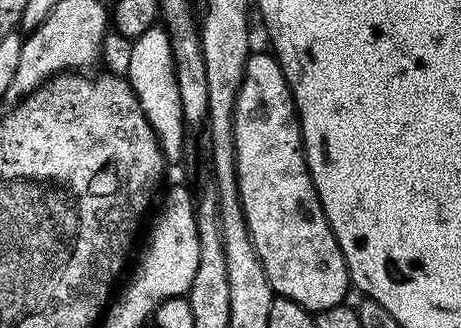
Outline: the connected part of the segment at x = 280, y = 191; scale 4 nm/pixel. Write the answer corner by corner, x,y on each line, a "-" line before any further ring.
250,53
245,65
245,75
241,80
241,87
235,100
235,112
233,113
233,139
235,140
235,160
237,161
237,191
241,197
243,216
247,224
247,232
251,236
251,244
255,244
255,252
263,264
263,272
267,272
267,280
271,284
274,295
279,298
286,298
303,309
316,312
323,308
335,308
346,301
345,293
351,290
349,281
349,265
345,263
343,252
333,235
331,224
323,212
323,204
315,192
315,184
309,175
309,166
305,162
305,146
301,143
301,122
297,118
297,106
293,103
293,93
283,76
283,68
277,62
272,53
257,54

